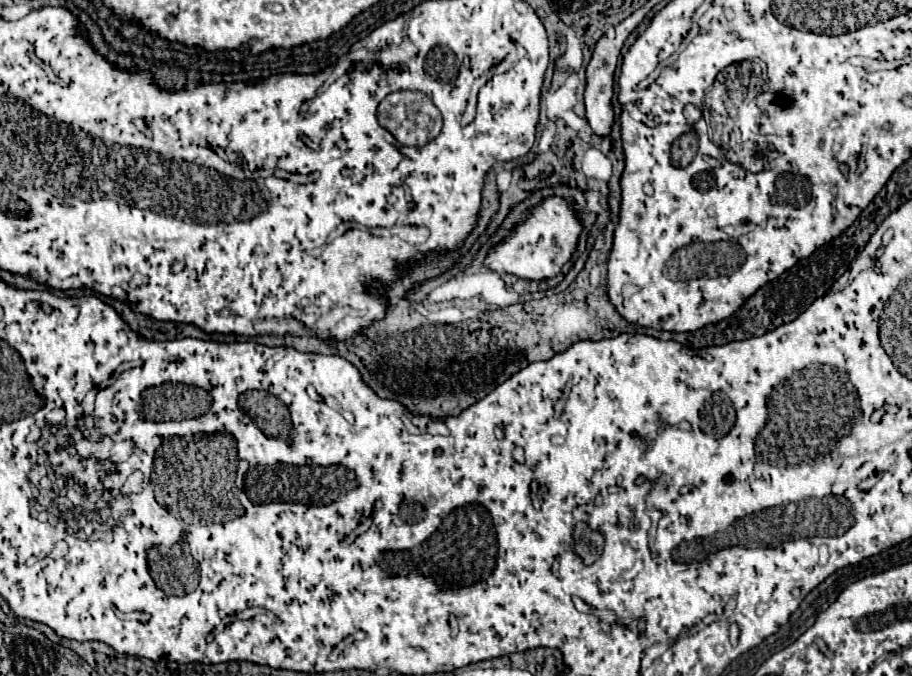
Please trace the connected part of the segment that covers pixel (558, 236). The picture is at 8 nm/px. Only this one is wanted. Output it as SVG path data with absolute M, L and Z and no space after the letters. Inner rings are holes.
M548 195L528 213L524 223L512 227L510 235L488 251L484 265L496 273L510 273L528 281L554 279L560 275L564 263L568 263L574 255L582 231L582 217L578 215L574 201L558 195Z

